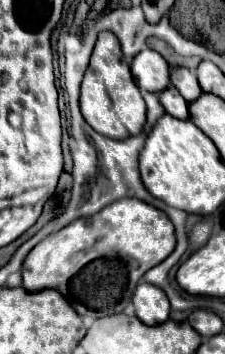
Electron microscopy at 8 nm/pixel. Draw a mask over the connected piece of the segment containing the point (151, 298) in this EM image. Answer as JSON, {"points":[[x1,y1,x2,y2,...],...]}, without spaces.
{"points":[[149,282,137,286,133,294,133,304,137,318,147,326,161,324,169,318,169,300,165,298,165,292]]}

